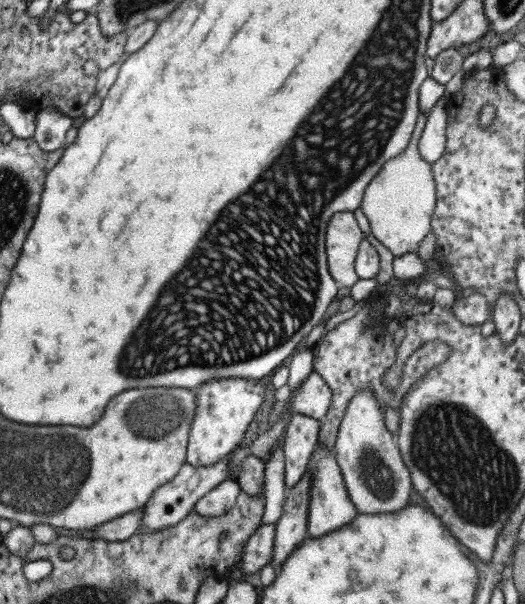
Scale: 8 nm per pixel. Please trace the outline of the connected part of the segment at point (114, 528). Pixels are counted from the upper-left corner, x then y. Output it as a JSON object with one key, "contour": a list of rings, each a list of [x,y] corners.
{"contour":[[[135,509],[135,511],[115,517],[113,520],[107,520],[103,524],[97,524],[93,528],[93,535],[97,539],[103,539],[107,542],[125,541],[133,534],[142,531],[141,515],[141,509]]]}

